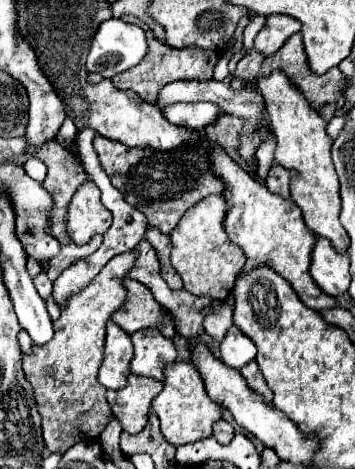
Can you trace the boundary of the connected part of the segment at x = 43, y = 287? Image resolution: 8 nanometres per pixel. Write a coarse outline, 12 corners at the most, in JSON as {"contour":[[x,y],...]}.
{"contour":[[44,271],[34,279],[34,287],[42,299],[52,293],[52,281]]}

